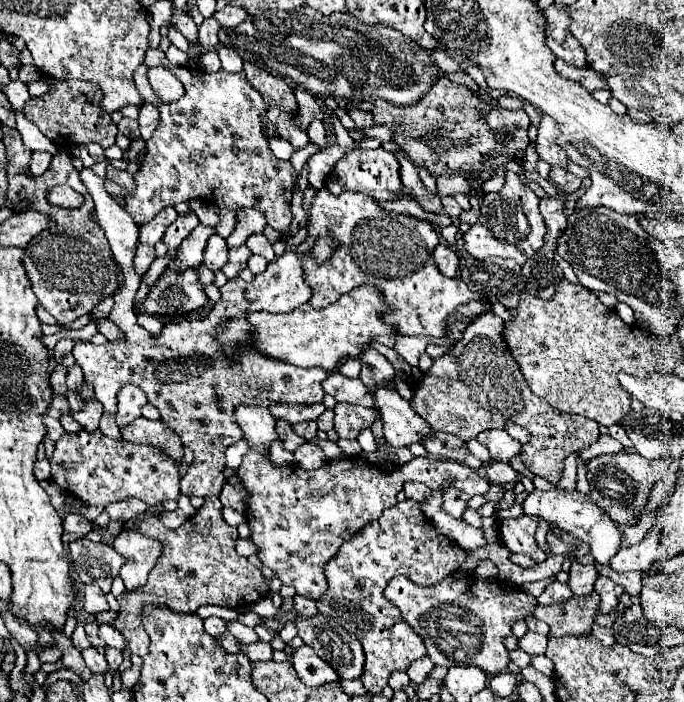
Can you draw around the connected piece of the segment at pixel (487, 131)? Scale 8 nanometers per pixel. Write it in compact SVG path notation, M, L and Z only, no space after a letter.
M438 78L438 82L420 102L412 106L392 106L384 100L378 100L374 102L372 116L376 124L382 124L392 130L394 134L392 142L396 142L418 168L428 170L428 174L432 174L434 178L444 174L444 176L464 176L468 180L470 190L466 196L470 200L470 210L460 216L460 222L474 226L480 218L480 202L484 198L484 192L480 178L476 178L472 170L480 170L480 166L484 166L484 158L488 158L492 150L504 148L504 154L496 154L496 158L492 158L492 178L494 178L498 168L516 160L516 152L528 148L528 134L524 128L494 130L486 124L486 114L492 108L494 106L490 102L480 100L478 92L466 86L458 86L448 78Z

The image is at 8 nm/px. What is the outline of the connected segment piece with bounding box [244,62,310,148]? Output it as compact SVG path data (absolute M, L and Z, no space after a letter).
M244 64L244 74L248 82L264 96L266 104L270 104L268 122L278 126L278 134L292 142L292 146L302 148L308 144L308 132L296 128L292 118L296 118L296 98L292 96L292 86L284 82L284 78L272 76L266 70L260 70L254 64Z

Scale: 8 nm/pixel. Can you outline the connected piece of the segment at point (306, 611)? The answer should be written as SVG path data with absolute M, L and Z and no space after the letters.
M294 596L294 610L296 614L300 616L314 616L318 610L316 610L316 600L312 598L304 598L304 596Z

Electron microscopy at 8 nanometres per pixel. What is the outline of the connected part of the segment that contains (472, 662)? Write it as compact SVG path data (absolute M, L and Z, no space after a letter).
M454 574L450 578L444 578L444 582L438 582L436 586L416 586L416 582L412 582L410 578L396 576L386 586L384 598L400 610L402 618L424 640L424 646L426 646L428 656L434 662L434 666L444 666L444 668L478 666L484 672L488 672L490 676L502 672L510 662L510 654L504 646L504 640L512 634L512 624L534 616L532 610L538 606L536 598L532 594L524 592L522 588L506 584L502 580L480 580L474 574L468 574L468 576Z

